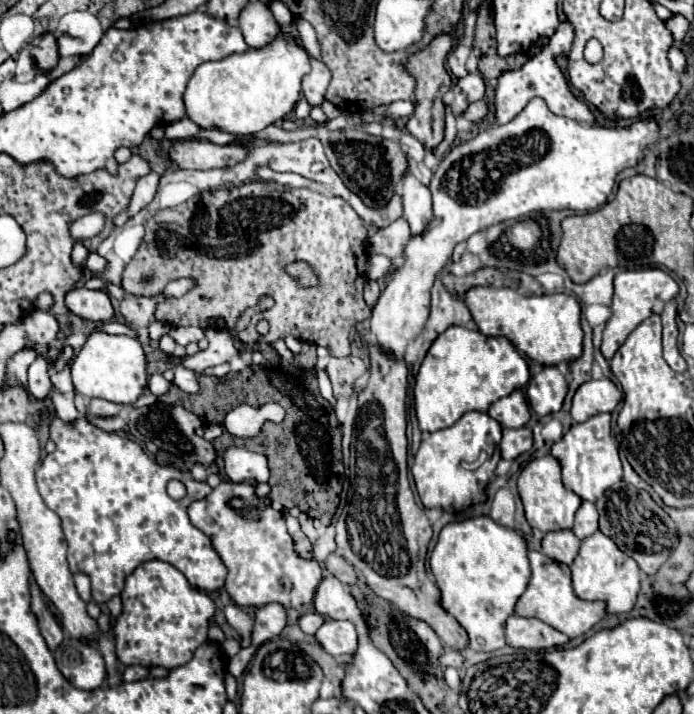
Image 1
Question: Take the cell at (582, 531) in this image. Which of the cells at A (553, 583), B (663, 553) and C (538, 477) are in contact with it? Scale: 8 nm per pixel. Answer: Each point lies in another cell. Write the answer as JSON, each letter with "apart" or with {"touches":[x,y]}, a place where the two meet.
{"A":"apart","B":{"touches":[598,515]},"C":{"touches":[575,513]}}

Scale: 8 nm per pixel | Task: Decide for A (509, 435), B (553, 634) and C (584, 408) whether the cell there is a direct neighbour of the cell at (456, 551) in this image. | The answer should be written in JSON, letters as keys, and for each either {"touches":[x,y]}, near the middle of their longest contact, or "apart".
{"A":"apart","B":{"touches":[504,627]},"C":"apart"}

